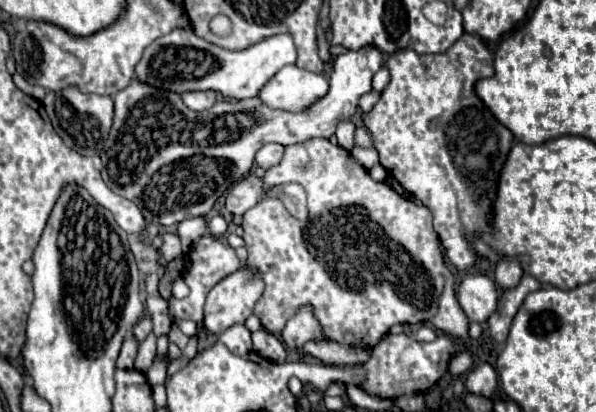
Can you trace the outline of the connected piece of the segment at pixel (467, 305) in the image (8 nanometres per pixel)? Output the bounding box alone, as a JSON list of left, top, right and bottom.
[456,273,498,323]

